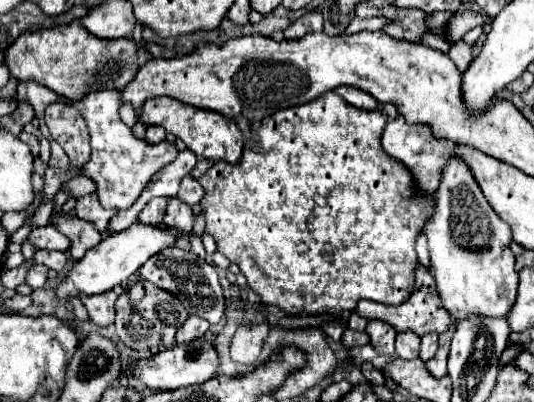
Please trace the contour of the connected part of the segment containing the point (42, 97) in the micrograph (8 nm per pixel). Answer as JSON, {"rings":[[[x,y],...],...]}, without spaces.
{"rings":[[[22,81],[18,85],[18,101],[26,101],[26,103],[30,103],[34,107],[36,119],[40,119],[40,125],[42,125],[42,135],[48,139],[50,135],[48,135],[48,129],[46,129],[46,125],[42,121],[44,109],[46,109],[48,103],[60,101],[60,95],[46,89],[46,87],[42,87],[42,85],[38,85],[38,83],[34,83],[34,81]]]}

